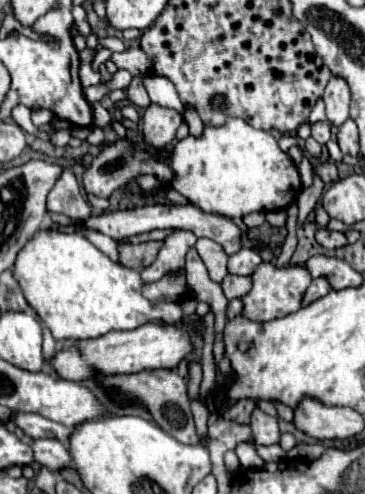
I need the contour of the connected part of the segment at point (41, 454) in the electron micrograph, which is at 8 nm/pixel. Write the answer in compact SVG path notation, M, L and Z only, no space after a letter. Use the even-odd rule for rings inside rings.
M35 438L33 444L33 456L41 466L47 466L53 472L59 472L61 468L71 464L69 448L57 438Z

